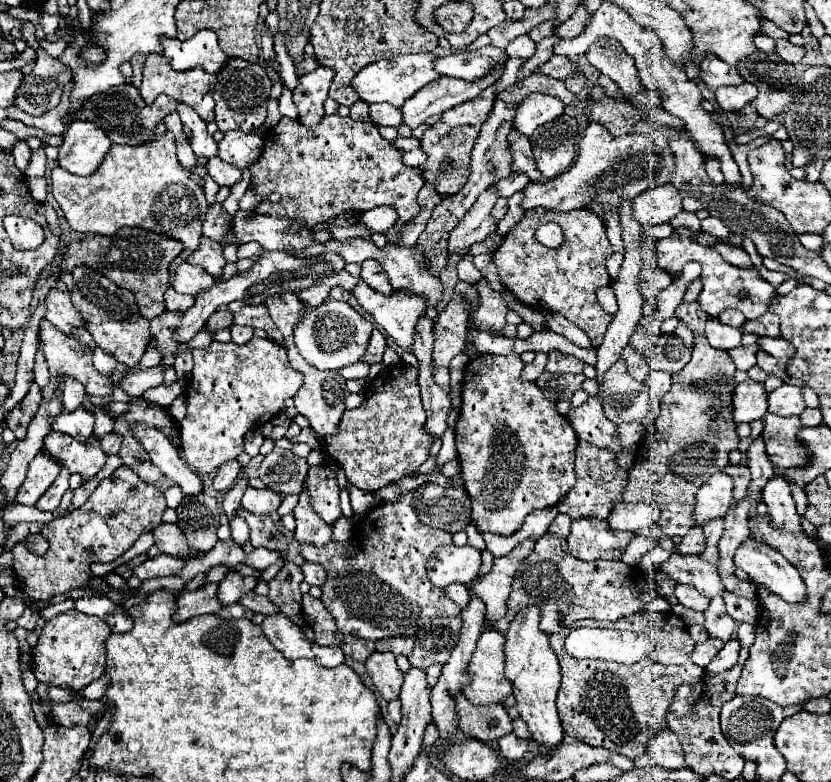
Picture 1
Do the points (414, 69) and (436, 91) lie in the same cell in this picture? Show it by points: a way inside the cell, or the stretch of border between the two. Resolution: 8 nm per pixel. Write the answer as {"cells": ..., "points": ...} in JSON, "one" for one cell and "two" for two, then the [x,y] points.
{"cells":"two","points":[[406,100],[413,98],[415,93],[418,93],[418,90],[427,86],[430,82],[441,78],[441,75]]}

